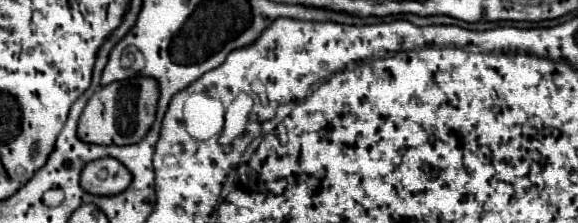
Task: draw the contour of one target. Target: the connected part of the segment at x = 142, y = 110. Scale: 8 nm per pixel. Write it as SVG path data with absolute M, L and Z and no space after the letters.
M139 75L139 79L109 83L103 89L99 89L83 109L77 127L77 137L85 143L95 145L133 145L147 135L151 123L155 121L157 99L159 87L157 81L151 77Z

